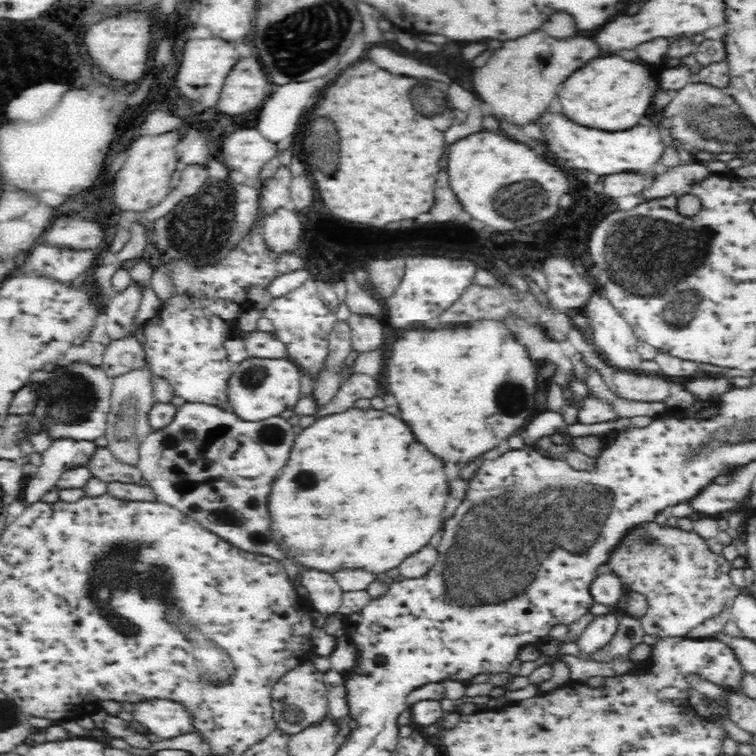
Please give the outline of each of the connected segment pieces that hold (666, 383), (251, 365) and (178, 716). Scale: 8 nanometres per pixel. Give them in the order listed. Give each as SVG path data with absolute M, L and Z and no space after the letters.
M616 370L613 377L614 392L620 401L662 402L669 396L672 380L664 376Z
M248 358L238 364L236 372L229 378L228 403L232 414L246 422L260 422L280 417L284 410L290 410L300 400L300 369L290 359L268 360Z
M150 700L138 702L134 706L134 720L142 724L148 732L158 734L152 738L164 738L166 744L170 738L194 732L190 712L184 706L178 706L170 700Z

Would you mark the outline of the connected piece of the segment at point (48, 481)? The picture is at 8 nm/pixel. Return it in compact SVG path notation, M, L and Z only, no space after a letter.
M53 440L50 448L41 454L38 472L34 477L27 478L22 501L27 506L38 503L44 494L56 487L57 480L68 469L86 467L97 448L94 441L89 440Z

